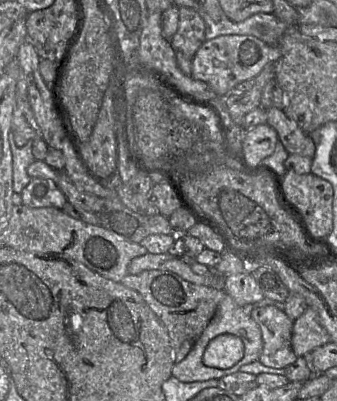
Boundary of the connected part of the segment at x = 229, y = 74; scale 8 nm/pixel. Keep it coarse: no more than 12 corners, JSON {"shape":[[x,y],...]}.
{"shape":[[250,35],[205,40],[191,74],[224,98],[281,55]]}

